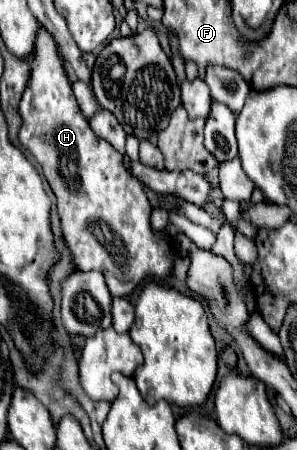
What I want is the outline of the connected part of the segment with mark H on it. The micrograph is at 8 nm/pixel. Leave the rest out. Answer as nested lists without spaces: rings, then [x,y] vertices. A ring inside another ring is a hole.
[[[40,28],[36,36],[32,70],[30,70],[30,80],[28,80],[24,98],[20,102],[20,116],[22,116],[20,142],[38,160],[52,192],[56,194],[58,214],[62,222],[62,236],[70,250],[74,270],[80,270],[80,272],[100,270],[106,278],[106,284],[112,296],[128,296],[136,288],[136,284],[146,276],[166,278],[172,272],[174,250],[170,244],[162,240],[162,234],[160,238],[154,238],[156,234],[150,228],[152,206],[144,190],[136,186],[136,180],[124,170],[122,154],[116,152],[112,144],[98,138],[92,132],[90,124],[86,122],[84,114],[80,112],[70,88],[70,80],[64,70],[64,62],[58,54],[56,40],[46,28]],[[62,158],[78,158],[78,178],[76,178],[76,170],[72,172],[62,170]]]

